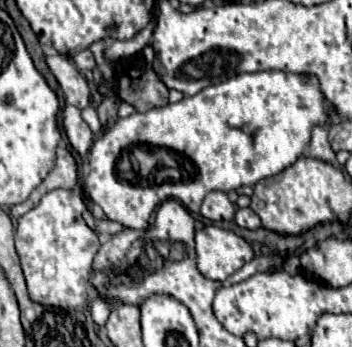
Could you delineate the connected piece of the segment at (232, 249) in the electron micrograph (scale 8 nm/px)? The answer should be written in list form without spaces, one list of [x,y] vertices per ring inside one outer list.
[[[214,225],[196,231],[196,251],[200,273],[214,281],[224,281],[254,259],[254,249],[246,239]]]

